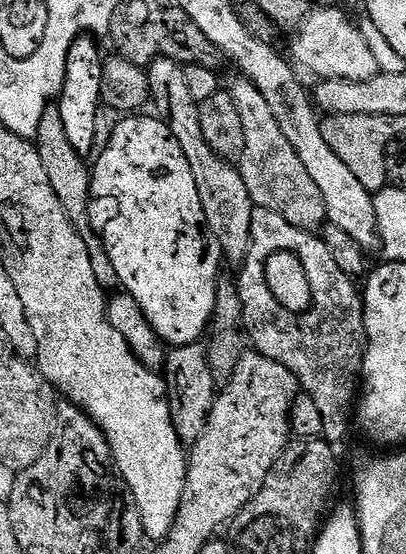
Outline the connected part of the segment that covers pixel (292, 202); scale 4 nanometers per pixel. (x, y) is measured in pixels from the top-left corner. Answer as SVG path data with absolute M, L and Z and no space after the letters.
M236 76L232 83L227 83L226 92L230 100L238 107L238 116L242 119L242 129L246 132L246 148L242 152L238 169L242 180L246 180L246 192L250 192L253 207L270 212L278 212L282 220L294 224L294 228L316 232L325 225L328 213L326 200L318 192L318 184L306 172L298 152L290 148L290 140L282 136L270 104L262 97L262 92L248 78Z

